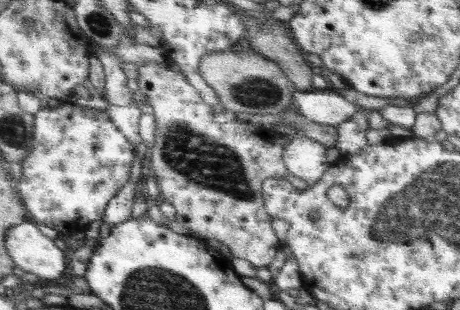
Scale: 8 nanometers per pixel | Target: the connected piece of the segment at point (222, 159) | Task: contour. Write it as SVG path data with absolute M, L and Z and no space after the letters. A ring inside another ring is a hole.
M142 61L138 64L136 79L141 92L147 95L147 104L154 108L156 120L157 136L150 146L151 172L156 176L162 201L174 206L176 221L190 232L224 243L234 257L249 260L256 268L269 265L276 256L278 238L270 226L270 215L265 208L264 182L266 179L281 178L290 181L297 189L304 190L311 186L308 181L291 175L284 162L286 146L294 136L304 138L303 132L293 130L292 134L280 134L274 129L266 130L261 125L241 124L239 121L230 122L230 128L222 130L222 124L212 122L210 105L201 100L197 89L189 84L186 76L170 64Z

